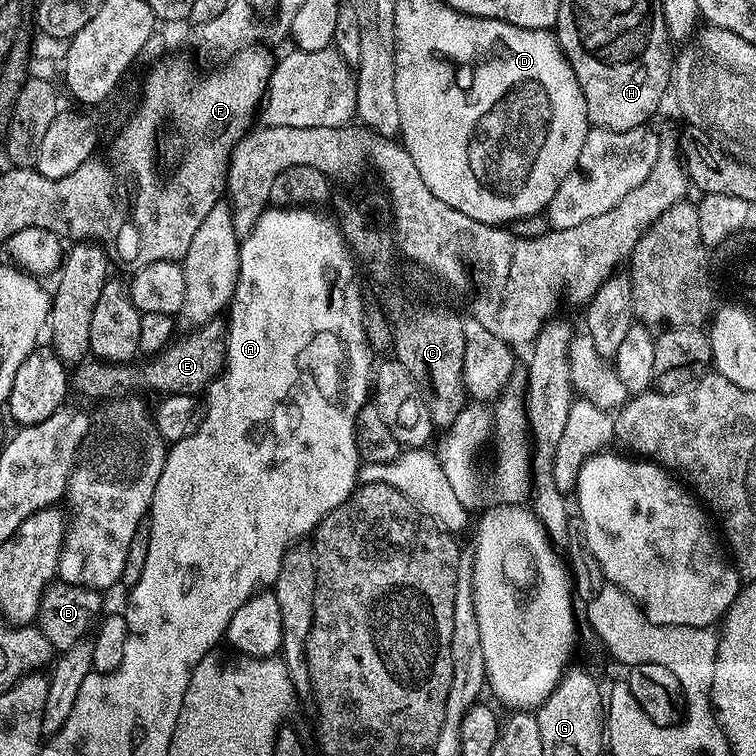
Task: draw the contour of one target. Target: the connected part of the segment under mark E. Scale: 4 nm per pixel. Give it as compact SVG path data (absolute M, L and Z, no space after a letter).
M223 319L207 320L199 325L189 336L173 339L163 352L145 359L140 363L106 364L95 358L79 365L74 372L74 388L92 400L108 400L111 396L124 398L131 388L149 388L152 392L177 396L186 394L196 396L203 393L208 385L219 376L224 368L224 333L226 324Z

